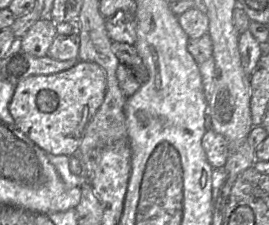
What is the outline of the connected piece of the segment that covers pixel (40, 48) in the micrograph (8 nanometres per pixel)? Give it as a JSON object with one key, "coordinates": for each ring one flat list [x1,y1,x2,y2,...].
{"coordinates":[[41,19,18,41,18,47,31,56,43,58,48,55,57,35,56,23,51,19]]}

